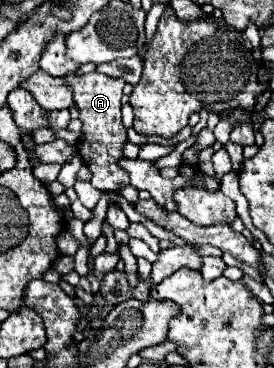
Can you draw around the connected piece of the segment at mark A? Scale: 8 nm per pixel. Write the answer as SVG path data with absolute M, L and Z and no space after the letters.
M99 72L91 74L67 74L69 86L75 92L75 106L79 108L79 120L83 122L83 138L77 144L77 154L83 158L85 166L91 170L91 184L101 192L115 192L129 184L129 174L117 164L123 156L123 146L127 144L127 128L121 124L121 96L125 80L109 78Z

